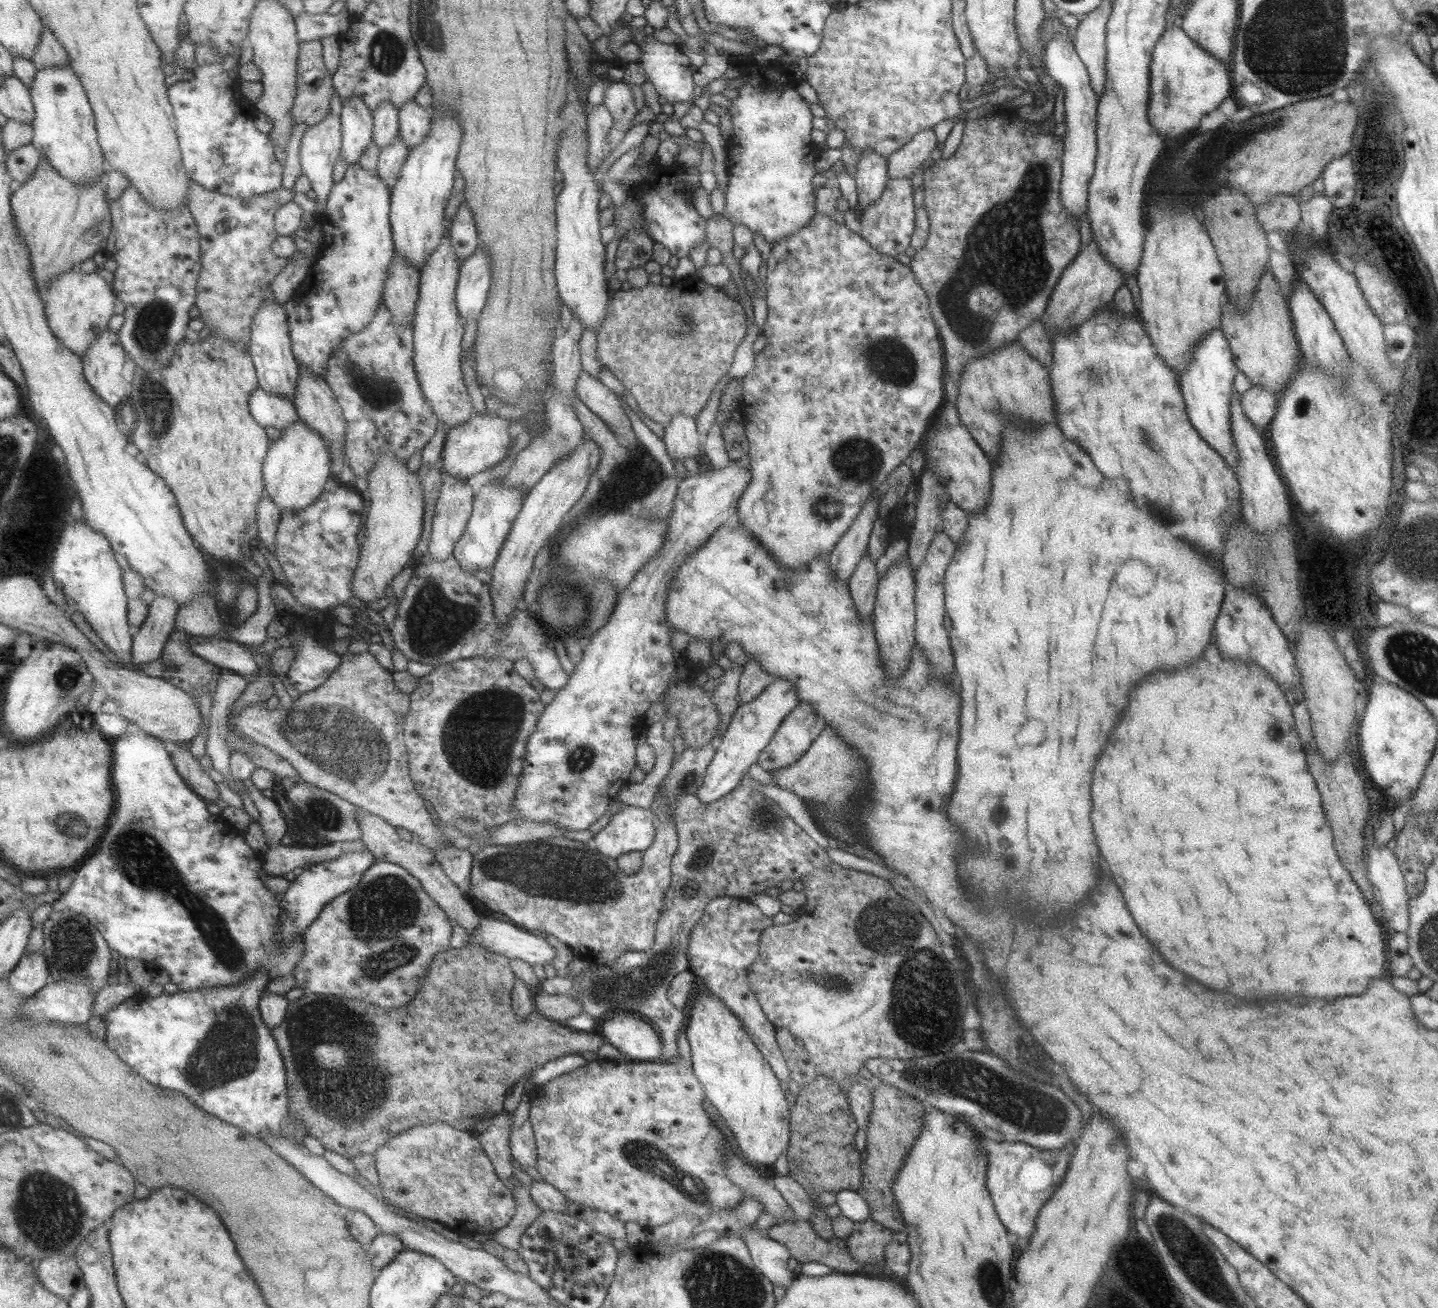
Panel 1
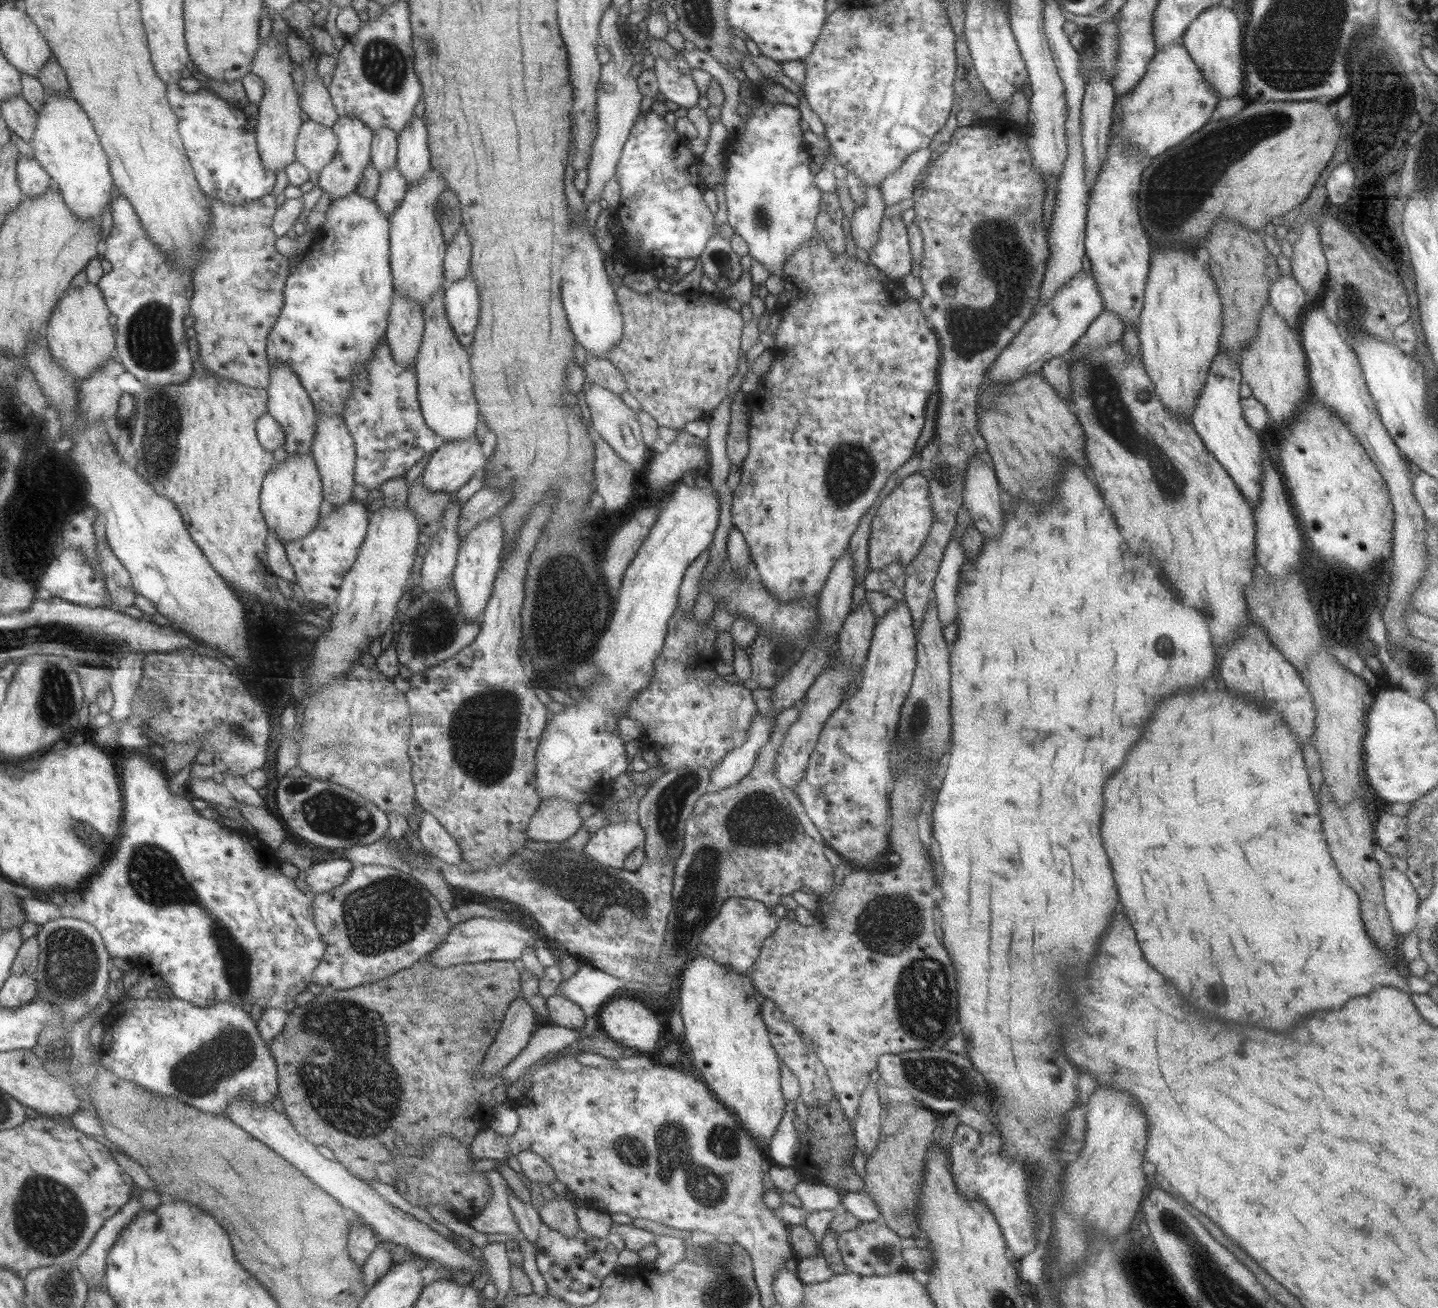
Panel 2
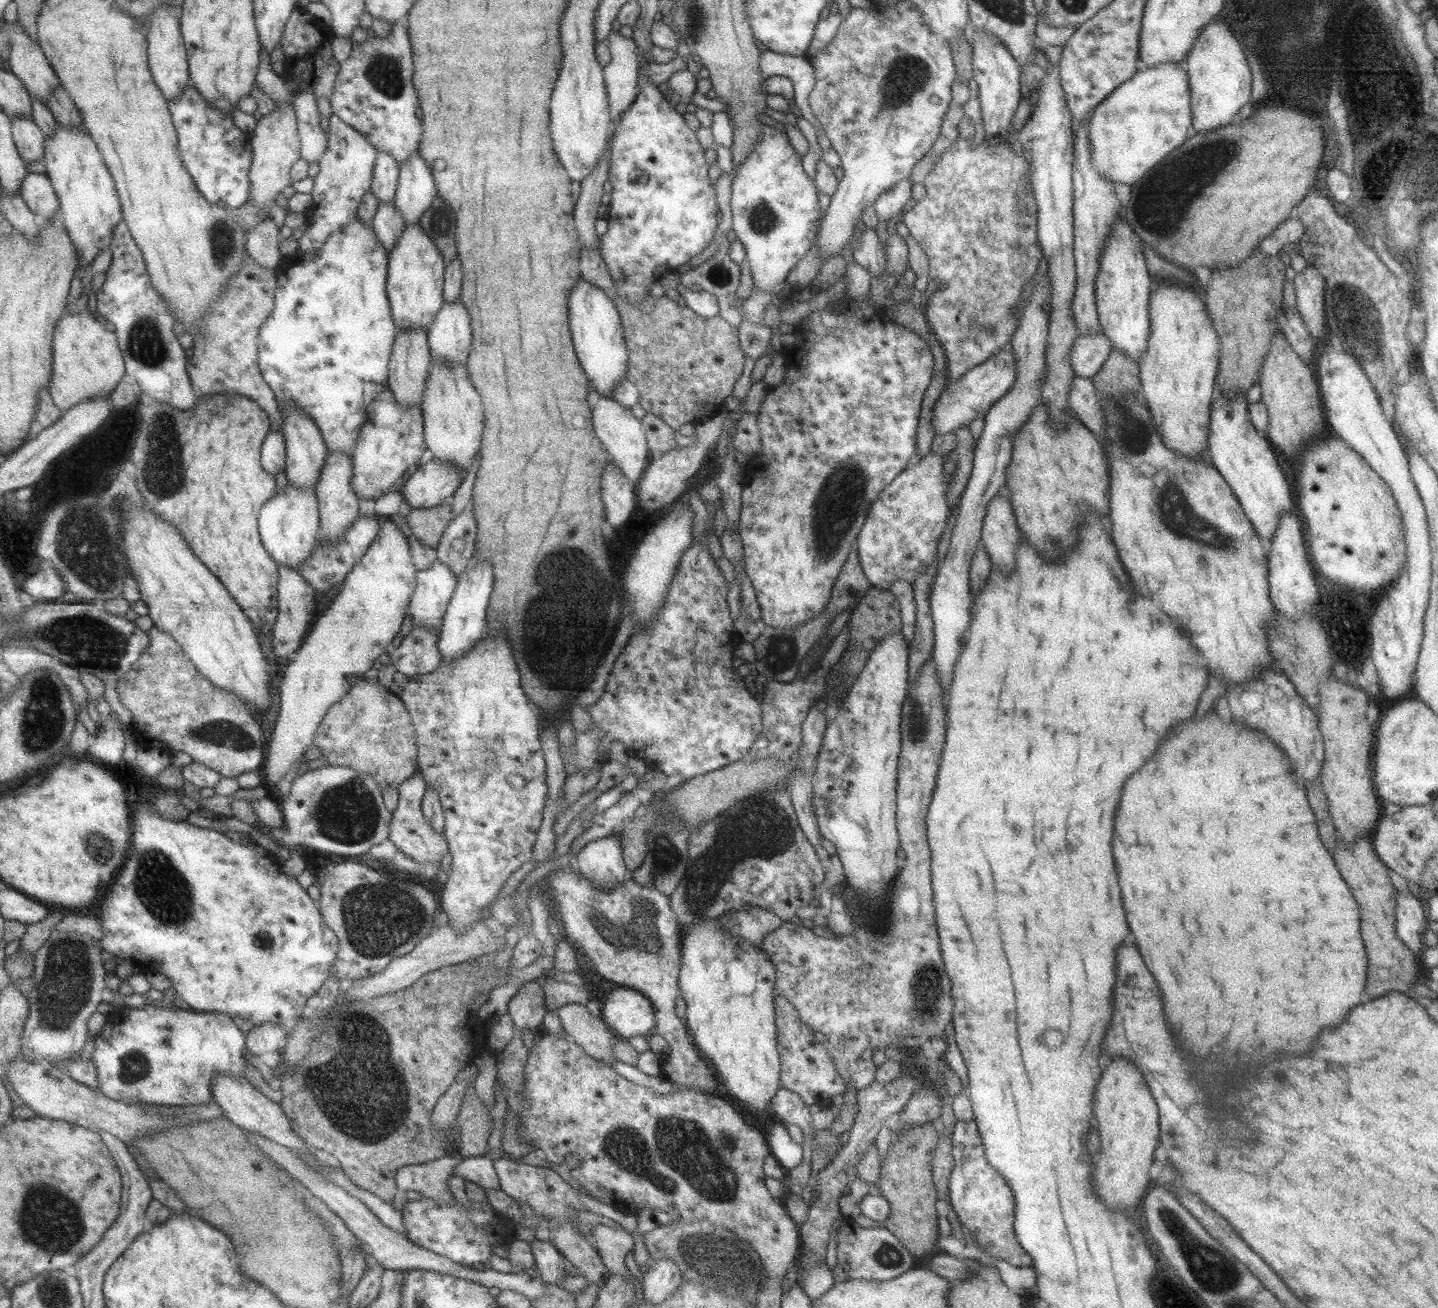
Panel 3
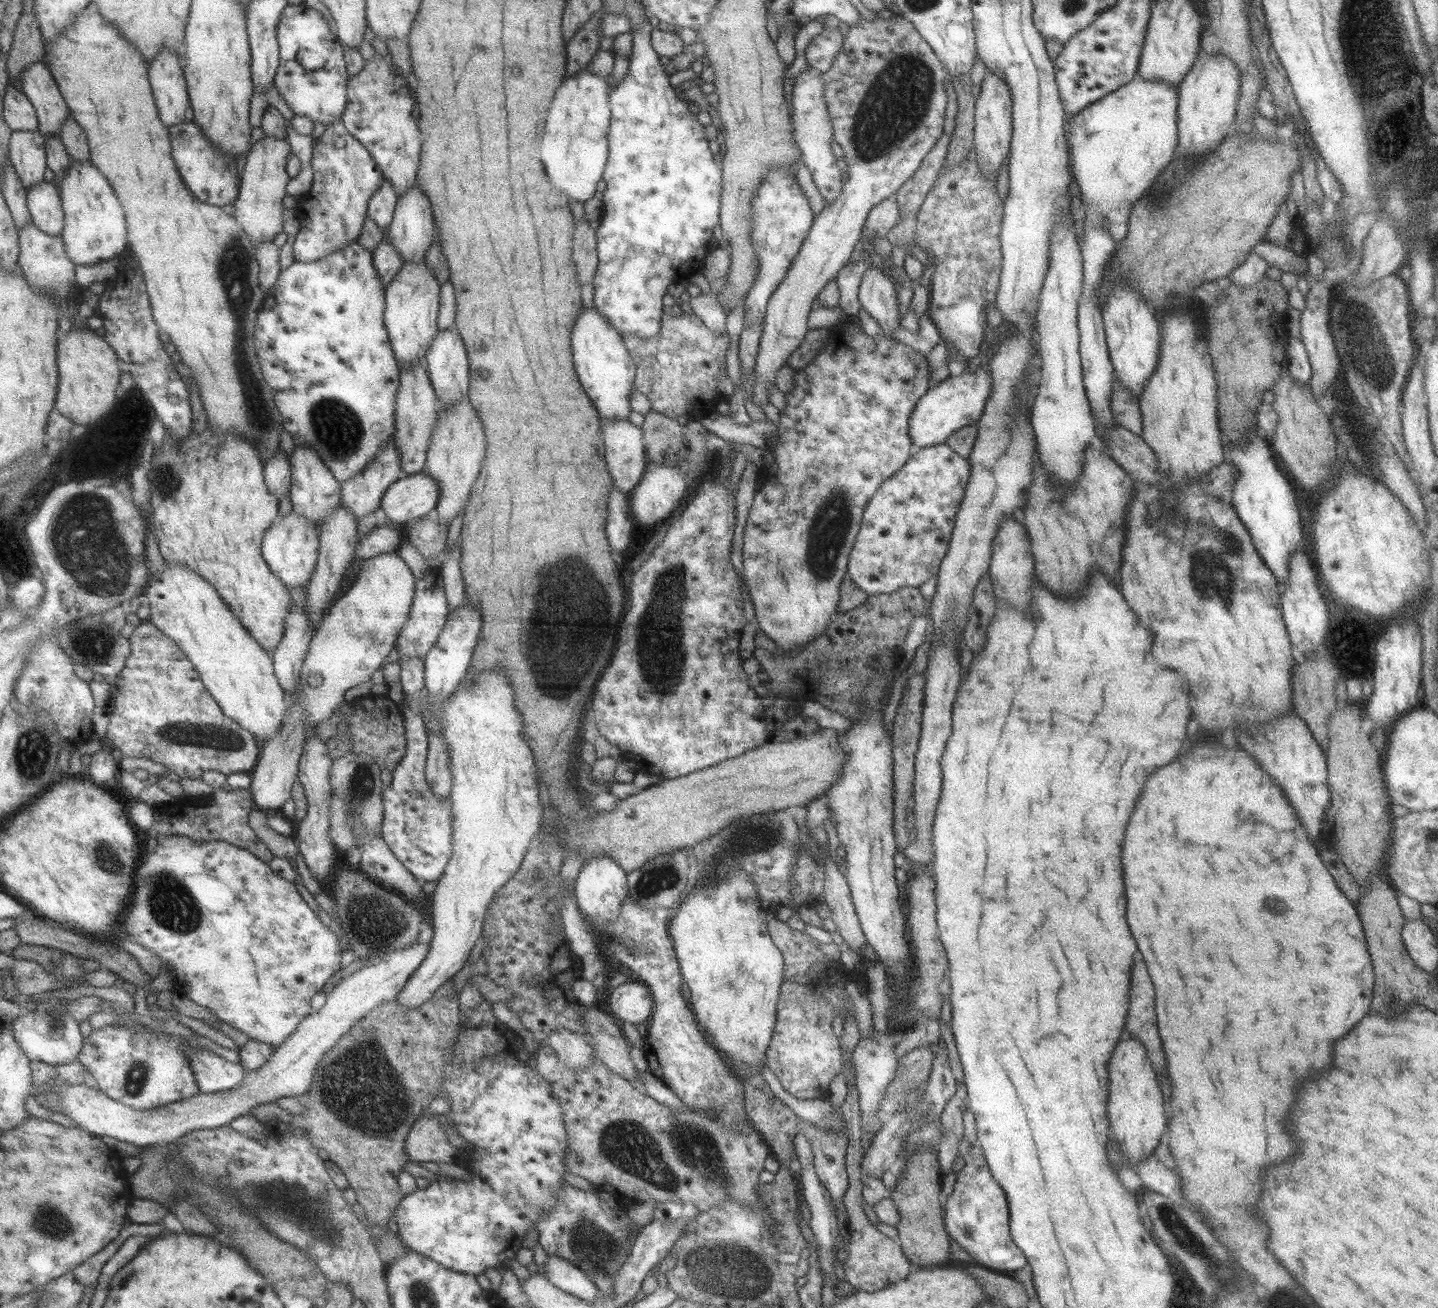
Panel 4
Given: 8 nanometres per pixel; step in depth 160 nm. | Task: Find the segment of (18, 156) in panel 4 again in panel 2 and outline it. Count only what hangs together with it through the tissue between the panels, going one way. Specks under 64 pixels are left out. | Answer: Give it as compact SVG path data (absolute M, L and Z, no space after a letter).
M25 96L3 101L1 106L10 129L27 143L33 140L36 130L38 130L40 115L35 107L27 102Z

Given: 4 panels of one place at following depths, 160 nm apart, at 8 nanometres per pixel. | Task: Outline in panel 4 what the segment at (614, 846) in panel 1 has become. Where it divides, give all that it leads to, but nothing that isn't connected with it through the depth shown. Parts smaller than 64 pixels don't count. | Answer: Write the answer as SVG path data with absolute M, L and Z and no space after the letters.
M594 856L585 861L574 882L574 896L576 906L583 916L591 919L611 923L617 919L621 903L628 900L628 886L626 885L626 874L615 866L607 856Z

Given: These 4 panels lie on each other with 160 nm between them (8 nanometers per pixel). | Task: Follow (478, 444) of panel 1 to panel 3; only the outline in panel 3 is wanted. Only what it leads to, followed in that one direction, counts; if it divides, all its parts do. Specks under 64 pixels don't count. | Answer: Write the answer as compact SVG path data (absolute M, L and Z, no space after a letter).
M431 460L407 474L396 490L411 509L431 508L453 496L464 476L465 471L449 463Z

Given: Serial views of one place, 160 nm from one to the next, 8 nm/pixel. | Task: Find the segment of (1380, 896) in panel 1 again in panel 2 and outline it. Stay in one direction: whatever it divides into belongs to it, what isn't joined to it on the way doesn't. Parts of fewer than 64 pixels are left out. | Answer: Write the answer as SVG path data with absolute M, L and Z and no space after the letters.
M1380 867L1384 906L1391 928L1399 938L1415 930L1420 898L1406 874L1393 868Z

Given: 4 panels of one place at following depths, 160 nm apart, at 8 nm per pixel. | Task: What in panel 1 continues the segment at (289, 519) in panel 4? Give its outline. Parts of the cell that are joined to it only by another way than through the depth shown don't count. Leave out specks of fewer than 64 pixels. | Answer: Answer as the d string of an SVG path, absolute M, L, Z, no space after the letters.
M297 420L287 427L279 428L279 431L280 436L267 450L262 466L262 479L265 494L281 514L286 510L299 510L313 505L323 493L325 480L331 477L333 466L329 446L307 424Z

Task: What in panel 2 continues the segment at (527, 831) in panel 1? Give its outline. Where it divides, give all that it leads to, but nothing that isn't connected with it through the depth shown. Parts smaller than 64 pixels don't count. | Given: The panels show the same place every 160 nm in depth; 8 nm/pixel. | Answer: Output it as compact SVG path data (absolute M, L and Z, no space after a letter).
M551 797L541 801L529 819L528 839L556 843L574 835L582 826L576 806L567 799Z

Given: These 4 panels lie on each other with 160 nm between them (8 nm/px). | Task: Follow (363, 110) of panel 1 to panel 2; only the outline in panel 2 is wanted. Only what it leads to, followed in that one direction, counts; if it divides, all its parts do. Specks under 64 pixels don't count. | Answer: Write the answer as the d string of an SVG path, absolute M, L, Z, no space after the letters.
M352 116L338 117L330 127L337 137L336 155L329 164L319 170L317 186L327 194L331 203L336 198L343 198L356 190L364 169L370 163L370 144L373 135L371 129Z

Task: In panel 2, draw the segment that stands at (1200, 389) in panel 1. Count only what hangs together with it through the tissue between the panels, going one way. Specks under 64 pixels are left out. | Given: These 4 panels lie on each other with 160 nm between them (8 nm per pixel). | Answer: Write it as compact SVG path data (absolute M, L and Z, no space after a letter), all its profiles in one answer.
M1219 350L1211 362L1205 384L1197 397L1189 422L1193 430L1197 430L1197 436L1205 445L1205 449L1213 455L1215 461L1219 462L1219 465L1231 477L1235 487L1253 510L1259 504L1259 495L1261 495L1264 471L1261 465L1263 448L1261 448L1261 440L1245 424L1242 415L1239 394L1242 381L1237 358Z

